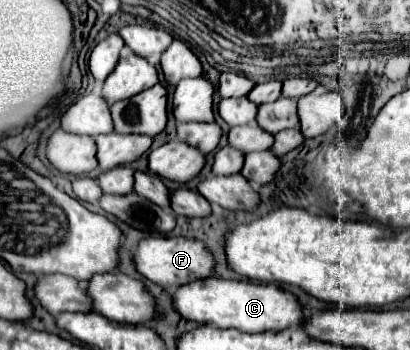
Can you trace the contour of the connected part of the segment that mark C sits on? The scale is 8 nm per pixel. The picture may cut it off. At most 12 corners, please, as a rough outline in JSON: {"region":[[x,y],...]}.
{"region":[[216,277],[170,293],[188,321],[250,333],[302,323],[276,285]]}

